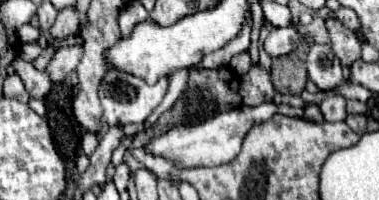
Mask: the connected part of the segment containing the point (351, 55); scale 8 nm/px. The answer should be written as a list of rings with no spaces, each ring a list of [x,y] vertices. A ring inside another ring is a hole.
[[[327,20],[327,30],[331,34],[331,48],[343,68],[351,68],[353,62],[361,60],[361,42],[349,28],[345,28],[339,20]]]

